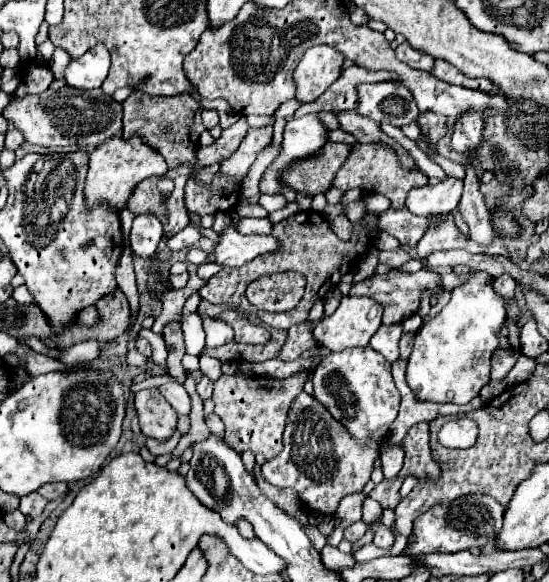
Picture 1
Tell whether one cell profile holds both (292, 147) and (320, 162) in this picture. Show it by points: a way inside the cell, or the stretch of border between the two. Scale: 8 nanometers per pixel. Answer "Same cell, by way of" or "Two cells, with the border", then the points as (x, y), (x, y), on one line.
Two cells, with the border (295, 192), (291, 188), (282, 186), (279, 183), (278, 176), (292, 162), (310, 157), (312, 154), (319, 152), (319, 149), (327, 142)

